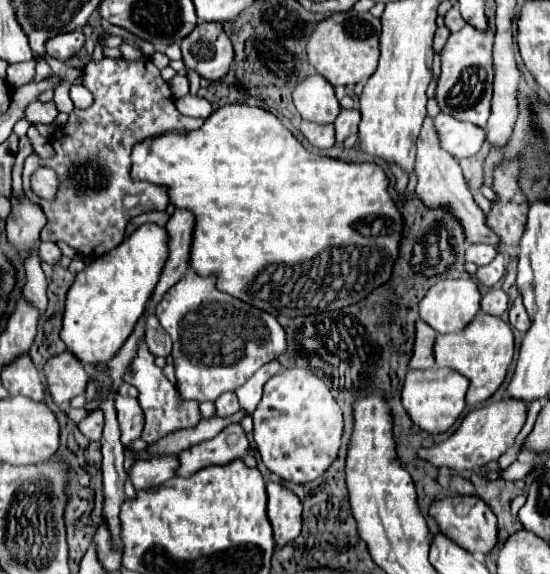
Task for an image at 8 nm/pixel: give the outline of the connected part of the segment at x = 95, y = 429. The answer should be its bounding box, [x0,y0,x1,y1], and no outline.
[79,409,103,441]

